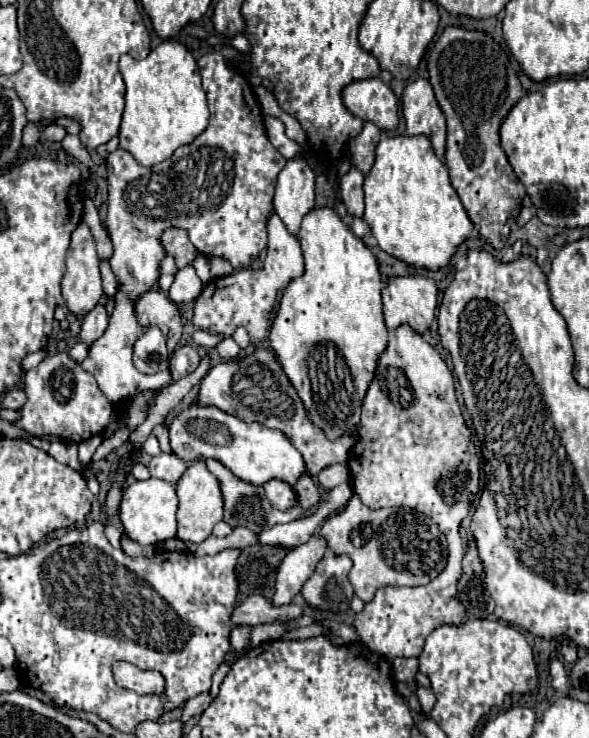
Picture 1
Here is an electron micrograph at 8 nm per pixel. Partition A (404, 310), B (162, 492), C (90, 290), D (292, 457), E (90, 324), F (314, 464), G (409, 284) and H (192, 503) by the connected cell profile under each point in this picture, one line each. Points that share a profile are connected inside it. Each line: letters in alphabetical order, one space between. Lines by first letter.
A G
B
C
D
E
F
H

